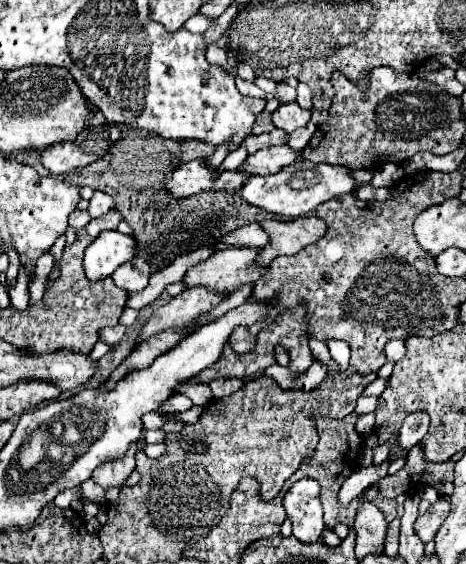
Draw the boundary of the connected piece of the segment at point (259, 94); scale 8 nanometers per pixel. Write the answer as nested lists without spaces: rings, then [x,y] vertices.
[[[242,78],[235,79],[236,87],[244,96],[254,97],[254,98],[266,98],[267,94],[261,89],[258,89],[256,85],[248,82]]]

